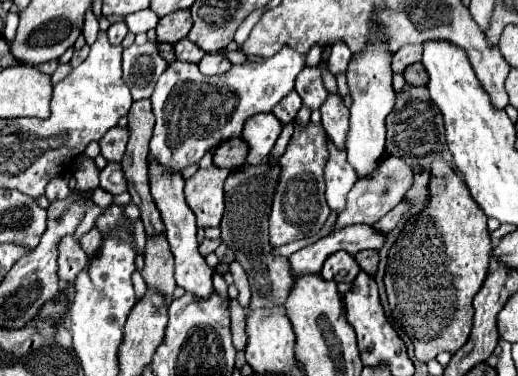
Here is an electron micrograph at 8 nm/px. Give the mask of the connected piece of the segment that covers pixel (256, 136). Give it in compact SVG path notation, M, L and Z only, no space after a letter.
M255 114L243 126L243 140L249 144L247 164L263 162L275 146L283 124L273 114Z

